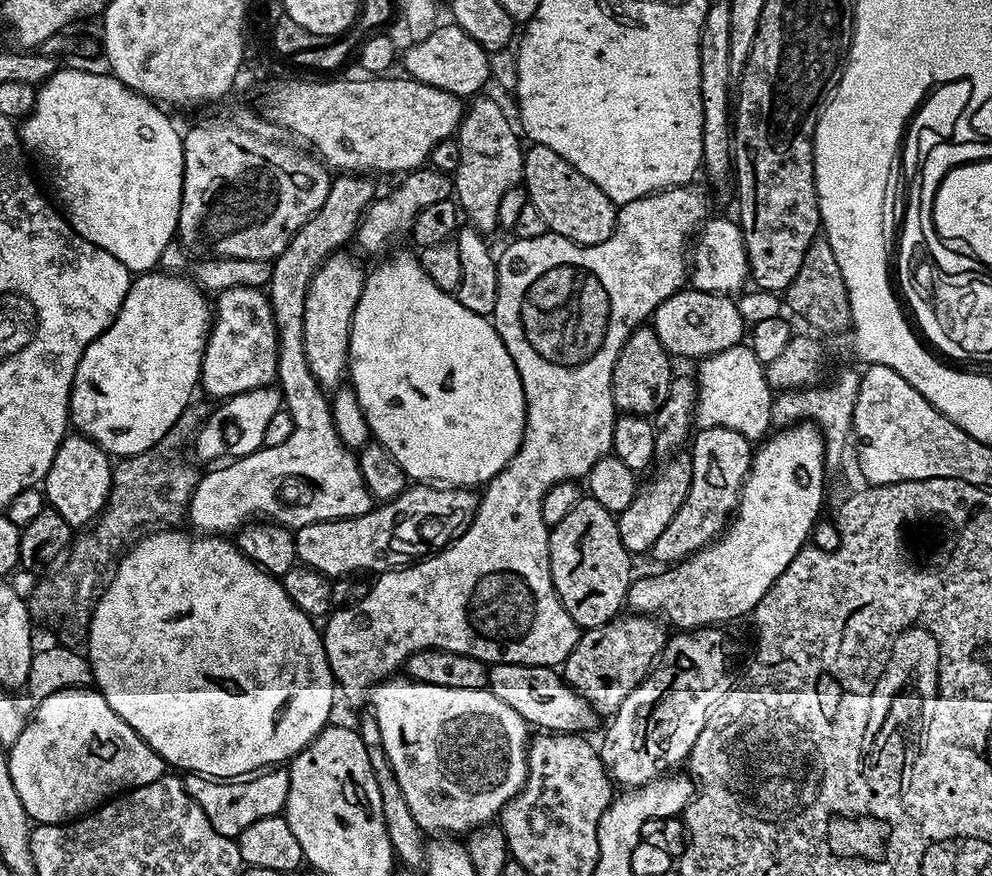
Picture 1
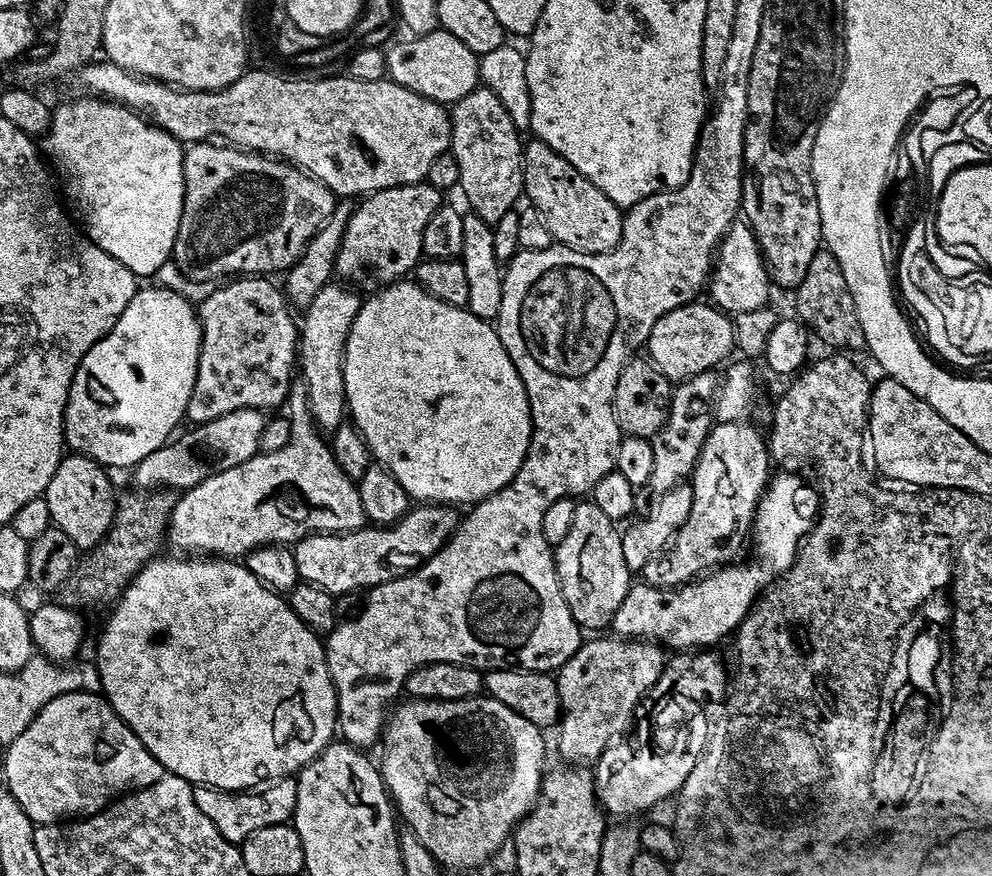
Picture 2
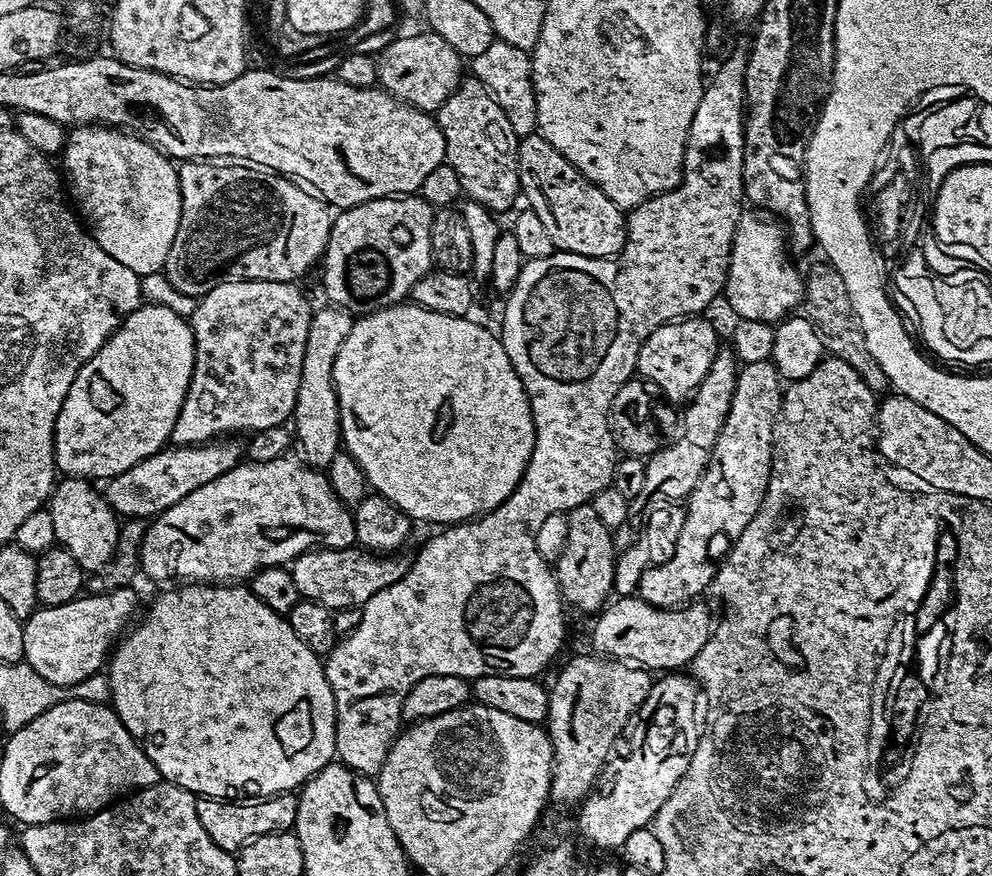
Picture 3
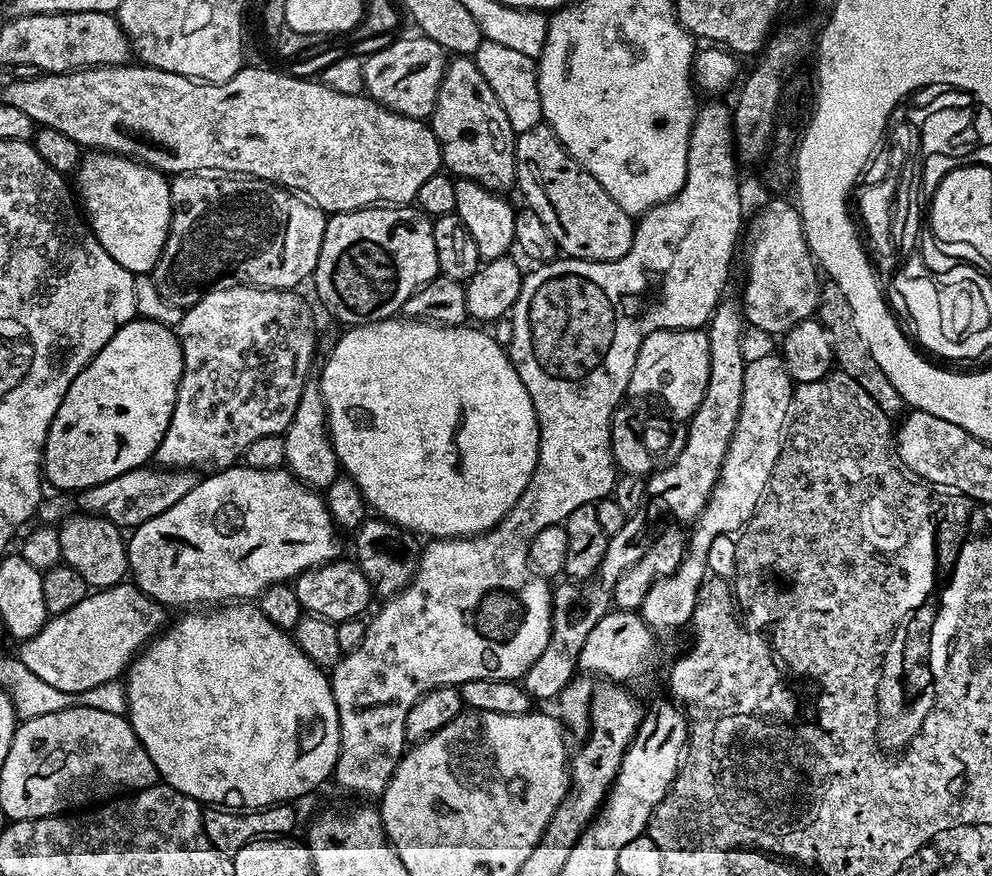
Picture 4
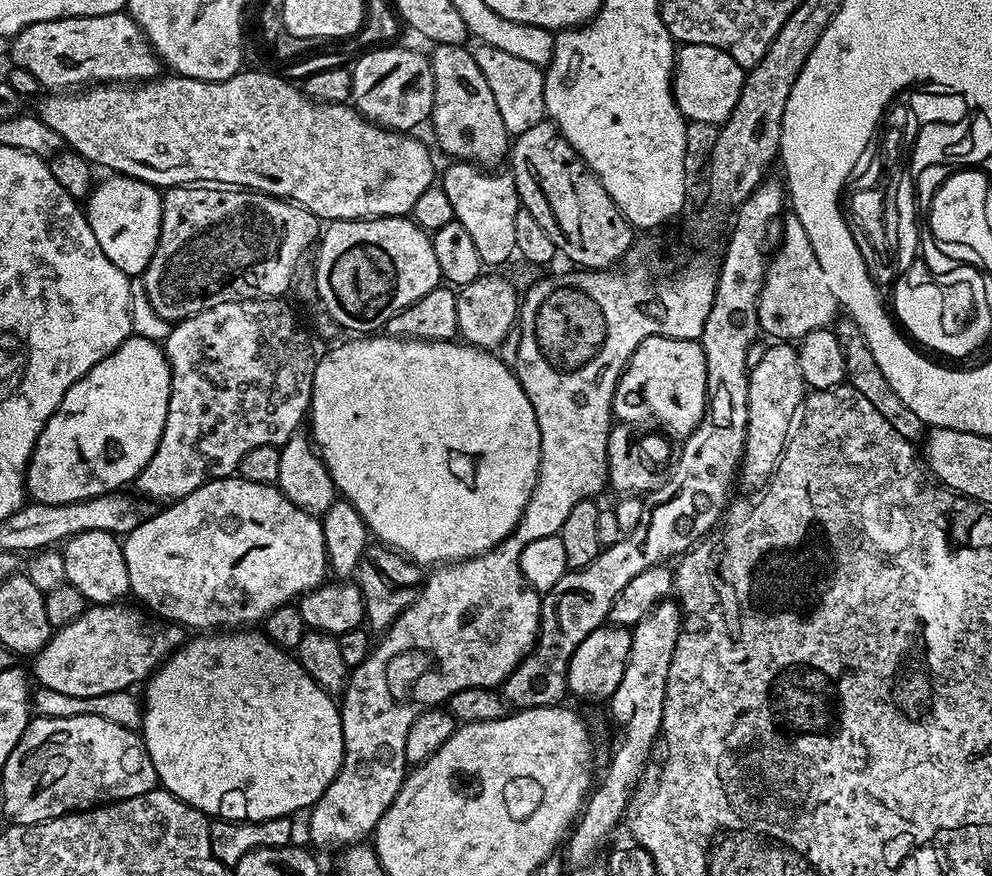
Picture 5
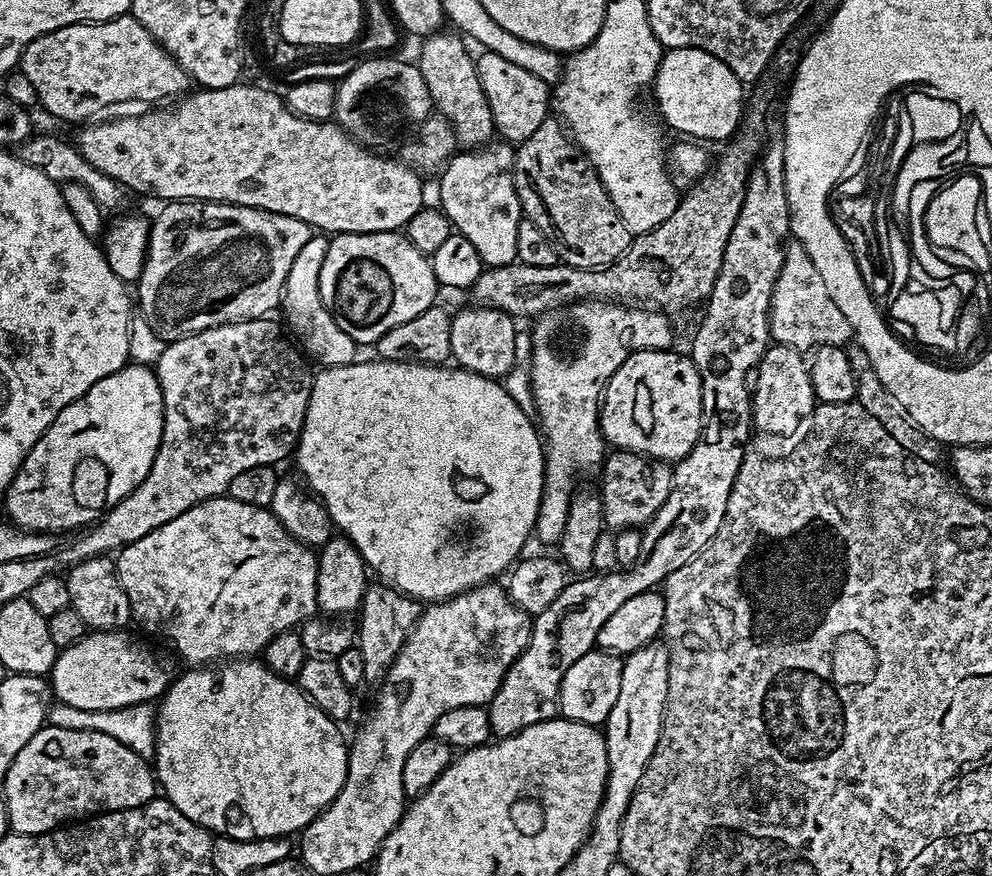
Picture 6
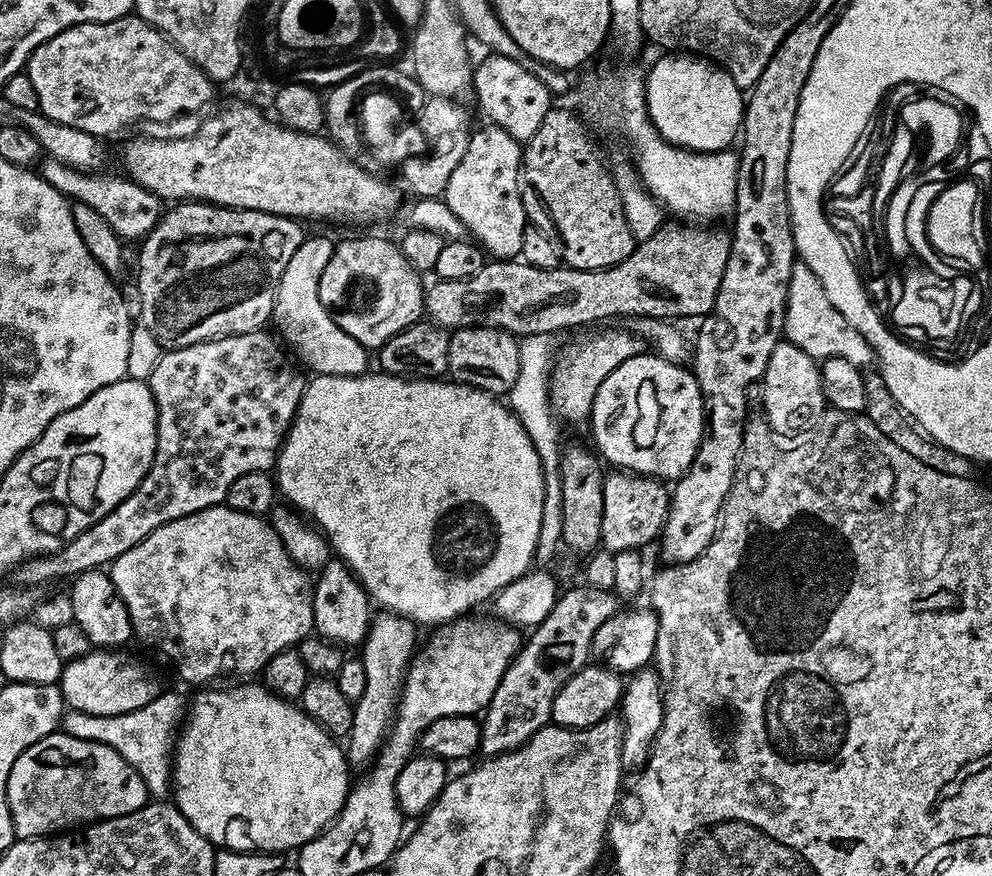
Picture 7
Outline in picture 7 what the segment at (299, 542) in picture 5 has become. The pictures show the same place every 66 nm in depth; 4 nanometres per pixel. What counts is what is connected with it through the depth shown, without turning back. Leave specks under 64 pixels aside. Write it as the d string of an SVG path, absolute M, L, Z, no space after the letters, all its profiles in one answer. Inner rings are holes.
M216 504L206 510L198 510L186 518L178 518L174 522L166 522L158 526L138 546L126 550L110 565L110 575L116 593L122 598L122 602L128 608L128 616L132 620L132 631L135 639L141 640L144 644L149 644L152 648L157 648L166 659L172 660L176 667L176 672L188 684L200 684L196 686L208 686L211 680L216 680L219 676L240 676L236 678L252 678L255 674L263 673L266 662L274 658L280 652L287 652L295 649L301 640L313 635L314 629L314 606L312 605L312 588L310 587L309 573L286 554L286 546L278 538L278 534L272 529L271 523L263 515L252 516L250 513L242 513L236 509L229 508L224 504Z

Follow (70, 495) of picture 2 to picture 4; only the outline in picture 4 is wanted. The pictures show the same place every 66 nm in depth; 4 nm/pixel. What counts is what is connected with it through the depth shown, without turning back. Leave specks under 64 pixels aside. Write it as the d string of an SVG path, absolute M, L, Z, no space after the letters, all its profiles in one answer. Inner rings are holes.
M73 514L59 525L61 554L65 565L82 576L89 589L112 587L129 575L125 533L102 516Z

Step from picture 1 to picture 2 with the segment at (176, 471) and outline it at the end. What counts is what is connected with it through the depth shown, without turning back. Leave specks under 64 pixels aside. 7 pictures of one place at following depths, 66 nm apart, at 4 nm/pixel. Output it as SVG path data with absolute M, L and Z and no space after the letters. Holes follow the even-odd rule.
M131 490L119 497L116 501L116 517L112 523L112 529L109 530L106 539L95 548L87 549L88 556L79 561L75 567L72 576L68 582L58 592L58 600L61 605L73 610L83 610L82 608L92 608L95 604L108 604L120 599L120 593L123 592L126 585L132 581L144 568L144 565L149 560L157 555L156 552L160 548L160 543L163 545L166 540L168 530L168 517L172 514L172 507L175 506L178 496L172 490Z

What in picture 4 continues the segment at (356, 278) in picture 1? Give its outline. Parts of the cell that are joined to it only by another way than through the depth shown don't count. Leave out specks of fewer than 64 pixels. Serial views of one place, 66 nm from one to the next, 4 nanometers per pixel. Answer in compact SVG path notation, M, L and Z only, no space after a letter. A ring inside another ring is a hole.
M310 378L304 384L302 398L294 412L294 418L283 435L285 440L286 466L297 480L314 490L326 490L340 474L339 460L328 433L328 416L324 396L317 379Z

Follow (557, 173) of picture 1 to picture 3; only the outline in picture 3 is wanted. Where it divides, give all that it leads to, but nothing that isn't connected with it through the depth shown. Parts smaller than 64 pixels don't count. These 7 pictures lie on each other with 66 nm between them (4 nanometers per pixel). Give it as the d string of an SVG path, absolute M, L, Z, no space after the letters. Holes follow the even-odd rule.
M538 134L519 141L518 166L520 190L527 207L542 218L546 231L562 252L573 252L590 258L617 256L624 249L626 216L594 182L586 179L569 160L562 158L546 138Z

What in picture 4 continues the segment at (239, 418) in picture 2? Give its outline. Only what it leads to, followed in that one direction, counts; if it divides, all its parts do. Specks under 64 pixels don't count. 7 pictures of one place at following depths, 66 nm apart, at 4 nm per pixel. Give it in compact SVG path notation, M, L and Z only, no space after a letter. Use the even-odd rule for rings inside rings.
M156 466L135 468L118 478L110 478L110 482L85 488L82 492L56 494L53 500L45 499L38 509L38 520L41 525L56 526L65 518L80 513L102 516L122 530L131 530L142 522L150 522L150 518L158 518L158 514L166 514L174 502L186 498L197 482L197 473L192 470L161 470Z

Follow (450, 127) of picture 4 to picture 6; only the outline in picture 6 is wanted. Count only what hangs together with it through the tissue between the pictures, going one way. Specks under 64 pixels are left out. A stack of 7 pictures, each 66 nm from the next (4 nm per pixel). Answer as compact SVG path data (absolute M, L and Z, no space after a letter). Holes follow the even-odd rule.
M441 30L421 43L424 45L420 48L418 67L422 78L426 78L432 107L452 127L455 143L460 143L465 149L476 150L493 139L496 126L492 121L491 108L483 92L473 53L468 53L469 45L455 31L449 31Z

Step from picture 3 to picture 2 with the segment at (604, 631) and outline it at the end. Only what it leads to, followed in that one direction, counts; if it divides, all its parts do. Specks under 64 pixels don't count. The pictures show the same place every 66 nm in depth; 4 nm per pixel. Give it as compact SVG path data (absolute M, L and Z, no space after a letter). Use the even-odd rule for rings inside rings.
M756 564L750 565L749 568L724 567L728 566L717 567L715 570L701 575L695 582L681 584L675 590L661 590L652 584L643 582L633 583L628 589L626 598L622 598L622 606L618 606L618 610L614 614L610 625L611 631L617 637L643 638L645 641L655 642L665 649L704 650L709 646L716 646L712 644L718 643L727 632L728 635L735 633L744 621L744 617L752 611L762 589L769 583L767 574Z

